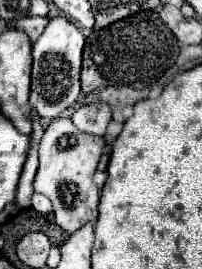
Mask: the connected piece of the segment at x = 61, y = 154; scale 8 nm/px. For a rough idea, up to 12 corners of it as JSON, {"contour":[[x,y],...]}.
{"contour":[[53,119],[39,143],[35,193],[75,233],[97,219],[93,173],[105,139]]}

